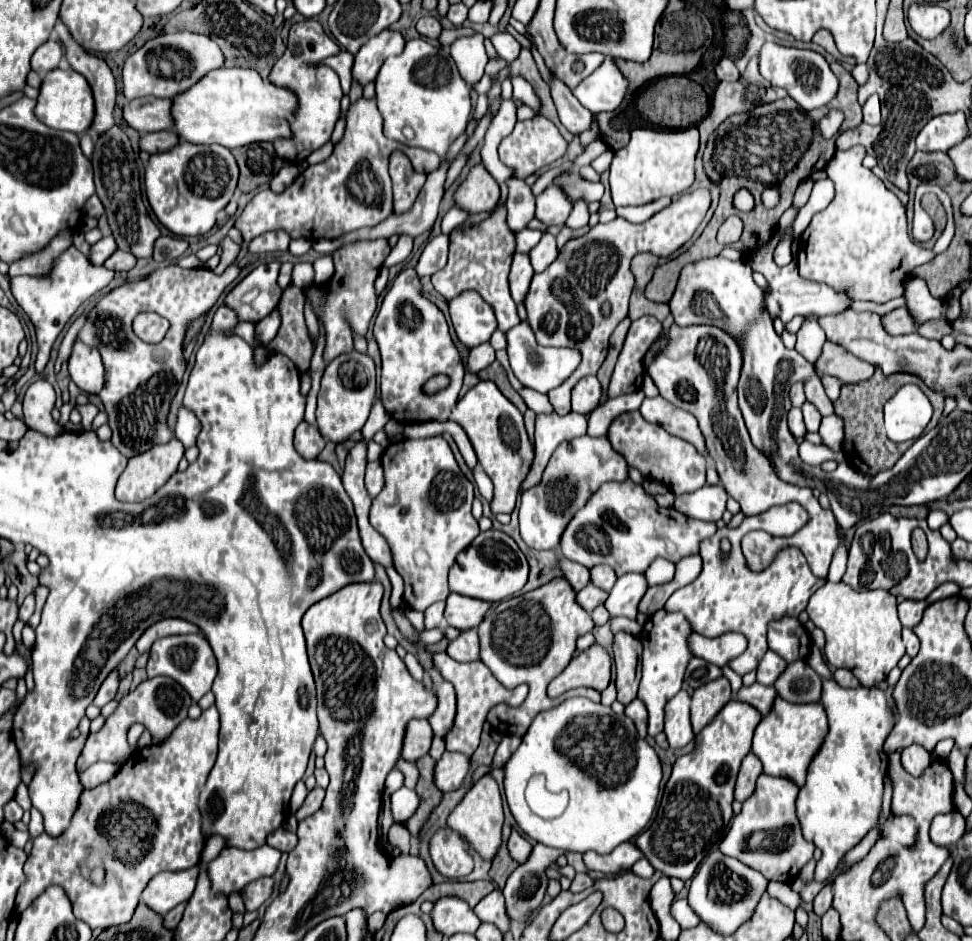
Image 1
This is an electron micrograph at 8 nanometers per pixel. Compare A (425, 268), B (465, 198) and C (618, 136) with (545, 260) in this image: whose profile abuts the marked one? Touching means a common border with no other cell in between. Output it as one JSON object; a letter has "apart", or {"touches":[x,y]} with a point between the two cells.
{"A":"apart","B":"apart","C":"apart"}

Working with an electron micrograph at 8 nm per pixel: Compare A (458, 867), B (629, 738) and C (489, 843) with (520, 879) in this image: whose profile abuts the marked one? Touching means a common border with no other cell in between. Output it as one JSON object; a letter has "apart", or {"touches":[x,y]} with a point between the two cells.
{"A":"apart","B":{"touches":[546,845]},"C":"apart"}

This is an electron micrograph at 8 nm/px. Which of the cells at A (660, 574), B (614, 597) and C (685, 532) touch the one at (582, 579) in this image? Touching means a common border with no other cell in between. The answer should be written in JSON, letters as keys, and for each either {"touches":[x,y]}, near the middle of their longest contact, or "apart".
{"A":"apart","B":"apart","C":{"touches":[574,560]}}

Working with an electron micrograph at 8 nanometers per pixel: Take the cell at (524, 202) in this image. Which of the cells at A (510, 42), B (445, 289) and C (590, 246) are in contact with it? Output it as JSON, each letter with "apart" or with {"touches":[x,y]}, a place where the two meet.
{"A":"apart","B":{"touches":[507,221]},"C":"apart"}

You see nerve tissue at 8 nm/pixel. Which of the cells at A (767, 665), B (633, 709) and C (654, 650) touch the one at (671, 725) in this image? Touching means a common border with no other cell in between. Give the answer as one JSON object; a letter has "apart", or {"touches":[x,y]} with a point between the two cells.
{"A":"apart","B":"apart","C":{"touches":[664,707]}}

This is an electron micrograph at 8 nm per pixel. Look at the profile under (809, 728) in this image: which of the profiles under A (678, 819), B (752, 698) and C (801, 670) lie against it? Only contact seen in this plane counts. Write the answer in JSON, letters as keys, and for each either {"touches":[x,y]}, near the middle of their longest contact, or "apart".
{"A":{"touches":[753,733]},"B":{"touches":[771,707]},"C":{"touches":[796,703]}}

